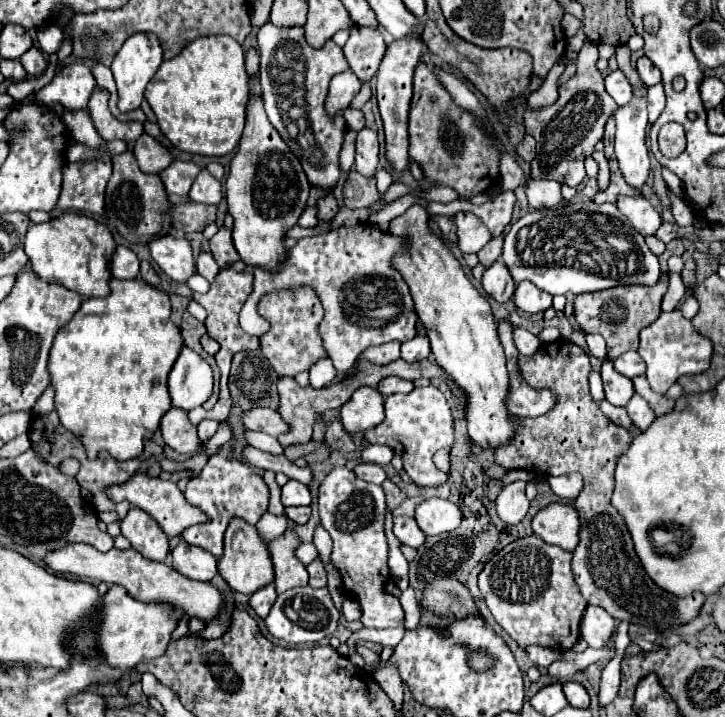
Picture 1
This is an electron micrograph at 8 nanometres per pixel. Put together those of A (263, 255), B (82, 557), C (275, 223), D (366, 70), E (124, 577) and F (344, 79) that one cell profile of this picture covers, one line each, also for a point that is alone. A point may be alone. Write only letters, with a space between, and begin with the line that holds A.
A C
B E
D
F

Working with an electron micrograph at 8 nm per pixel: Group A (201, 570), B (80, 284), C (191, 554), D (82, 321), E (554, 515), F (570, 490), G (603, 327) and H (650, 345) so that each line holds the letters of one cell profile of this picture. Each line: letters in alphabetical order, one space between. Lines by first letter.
A C
B
D
E
F
G
H

